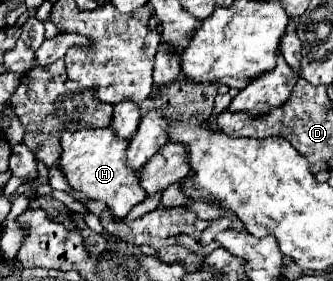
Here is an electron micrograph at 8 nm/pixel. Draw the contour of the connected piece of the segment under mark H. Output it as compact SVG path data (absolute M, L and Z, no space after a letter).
M83 128L77 132L63 130L61 134L61 146L63 154L59 158L59 166L65 172L69 184L73 190L87 194L93 200L101 200L109 206L109 210L117 218L125 218L133 206L141 204L147 198L147 192L143 192L139 184L139 172L131 172L127 168L127 142L123 138L115 136L113 128Z

